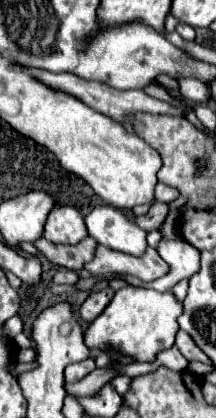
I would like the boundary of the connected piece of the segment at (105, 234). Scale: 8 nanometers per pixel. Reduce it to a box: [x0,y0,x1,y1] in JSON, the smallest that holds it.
[86,205,146,255]

